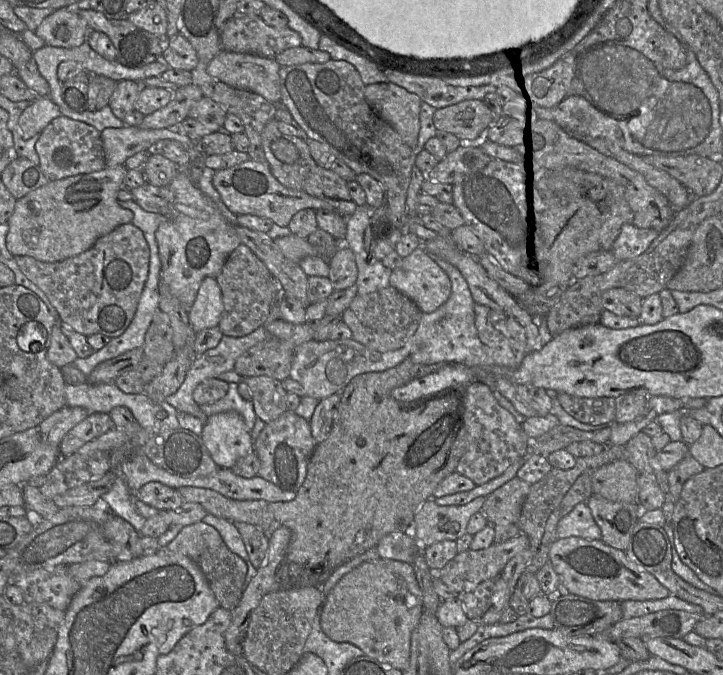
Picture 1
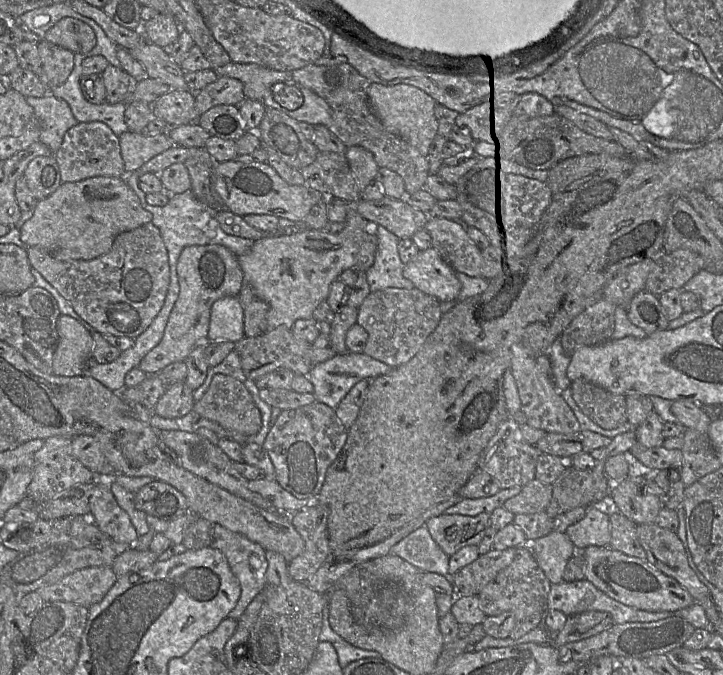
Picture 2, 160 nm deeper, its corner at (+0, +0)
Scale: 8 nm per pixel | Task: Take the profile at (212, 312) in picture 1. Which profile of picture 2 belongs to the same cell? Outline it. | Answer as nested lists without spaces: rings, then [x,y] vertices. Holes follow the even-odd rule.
[[[227,296],[211,307],[208,330],[210,341],[237,342],[244,336],[244,313],[237,297]]]

